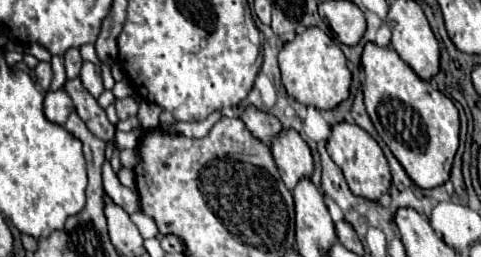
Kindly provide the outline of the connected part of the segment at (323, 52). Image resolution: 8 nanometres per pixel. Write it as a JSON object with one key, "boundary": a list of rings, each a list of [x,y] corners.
{"boundary":[[[311,27],[303,35],[297,35],[293,41],[285,43],[279,53],[279,67],[287,93],[307,107],[311,105],[319,111],[329,111],[349,99],[351,71],[347,67],[347,59],[335,41],[319,27]]]}

